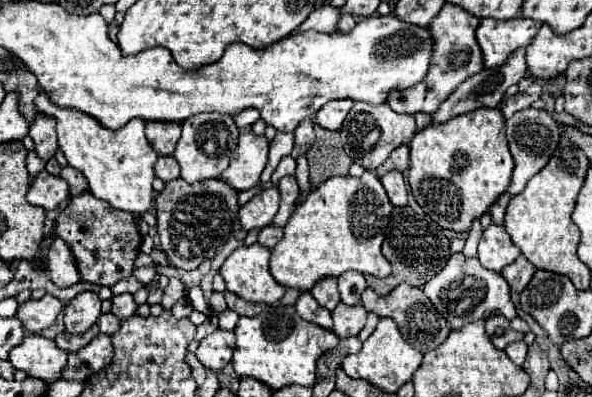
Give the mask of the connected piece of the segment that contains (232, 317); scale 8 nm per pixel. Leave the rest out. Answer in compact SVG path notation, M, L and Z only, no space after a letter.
M225 310L225 312L221 312L219 314L219 328L225 328L225 330L233 330L235 328L235 324L237 324L237 320L239 320L239 316L233 312L233 310Z

